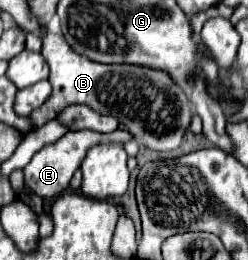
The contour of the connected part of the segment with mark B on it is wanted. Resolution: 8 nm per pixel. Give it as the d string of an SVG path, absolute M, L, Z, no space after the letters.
M45 34L43 40L43 58L49 64L49 82L53 86L51 96L47 98L41 110L31 114L37 128L43 126L69 104L87 104L99 114L115 114L119 124L137 140L141 146L157 152L171 152L177 150L189 130L191 124L191 108L187 94L173 82L173 78L165 70L137 66L137 64L99 64L91 62L89 58L77 54L61 36Z

